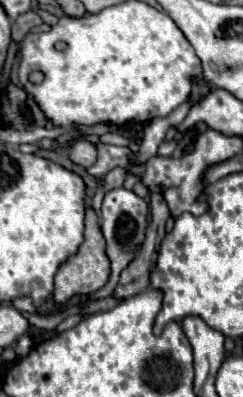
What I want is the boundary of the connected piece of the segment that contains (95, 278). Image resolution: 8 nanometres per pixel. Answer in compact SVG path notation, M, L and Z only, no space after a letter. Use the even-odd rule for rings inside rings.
M88 206L84 242L82 242L78 254L72 256L66 264L62 264L54 278L54 302L56 302L56 306L66 306L74 296L88 296L88 294L104 288L108 278L110 278L110 264L108 264L108 256L104 252L104 236L100 232L96 212Z

